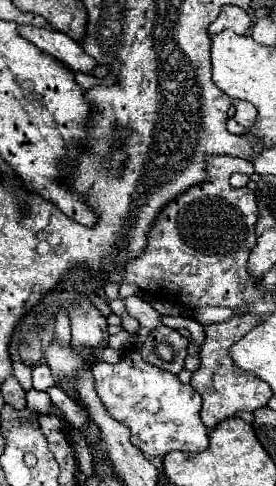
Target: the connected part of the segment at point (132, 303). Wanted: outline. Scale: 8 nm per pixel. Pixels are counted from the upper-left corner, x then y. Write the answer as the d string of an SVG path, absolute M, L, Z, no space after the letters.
M132 296L126 298L126 310L132 318L136 318L140 322L140 330L138 330L138 340L144 340L152 328L162 324L162 314L156 312L148 302L142 302L140 296Z

